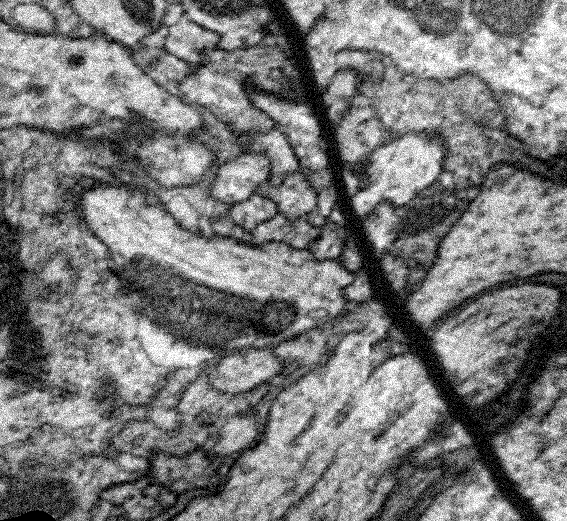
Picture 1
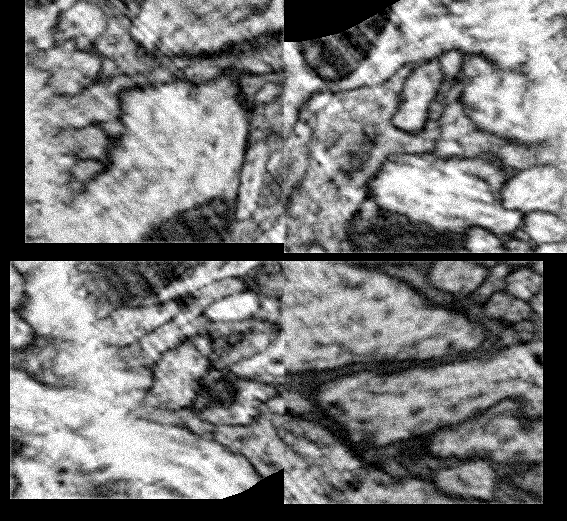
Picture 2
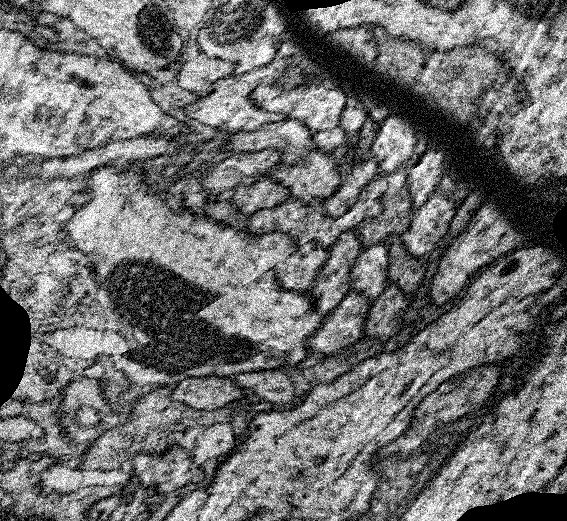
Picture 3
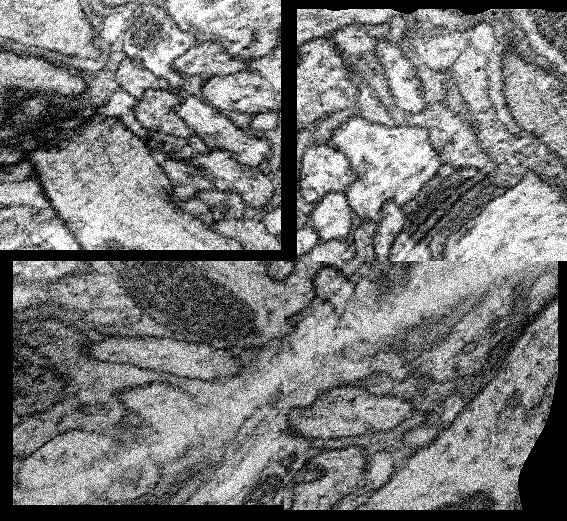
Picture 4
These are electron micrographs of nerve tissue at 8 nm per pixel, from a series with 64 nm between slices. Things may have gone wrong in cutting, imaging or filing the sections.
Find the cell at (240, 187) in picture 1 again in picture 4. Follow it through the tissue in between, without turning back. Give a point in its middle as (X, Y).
(186, 179)

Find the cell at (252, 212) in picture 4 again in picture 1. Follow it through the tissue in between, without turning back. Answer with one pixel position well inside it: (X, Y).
(297, 234)

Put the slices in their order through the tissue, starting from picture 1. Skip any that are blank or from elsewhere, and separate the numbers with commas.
1, 3, 2, 4

